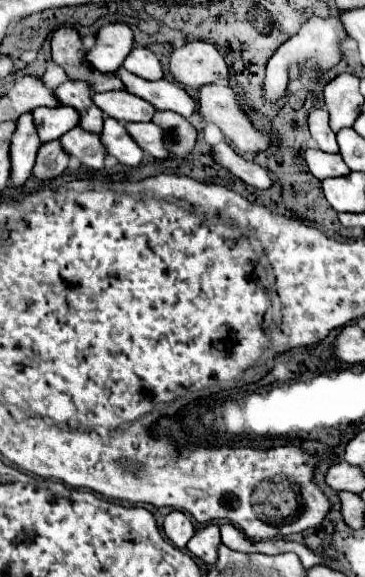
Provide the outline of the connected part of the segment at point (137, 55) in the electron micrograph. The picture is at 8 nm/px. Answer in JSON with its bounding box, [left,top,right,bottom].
[124,47,164,81]

